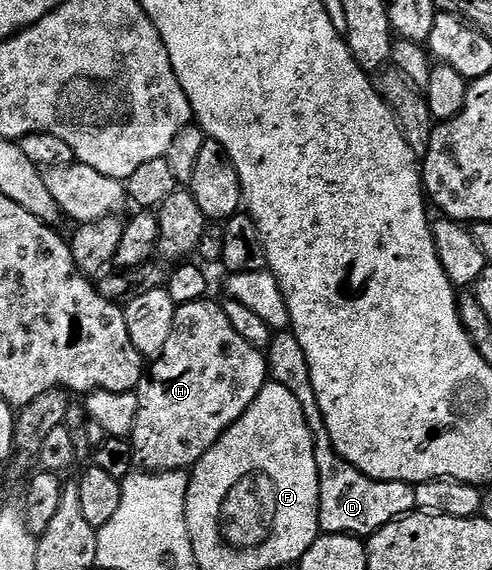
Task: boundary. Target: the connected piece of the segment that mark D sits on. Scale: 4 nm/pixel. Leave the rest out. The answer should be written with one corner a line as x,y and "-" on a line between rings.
291,330
277,331
266,350
266,359
271,383
286,386
286,390
290,390
294,398
298,398
302,405
302,414
306,414
306,426
310,426
312,431
320,483
321,533
367,538
382,526
409,515
416,508
416,489
413,485
375,480
337,456
320,413
314,386
310,382
310,366
306,366
306,354
302,354
302,346
296,335

